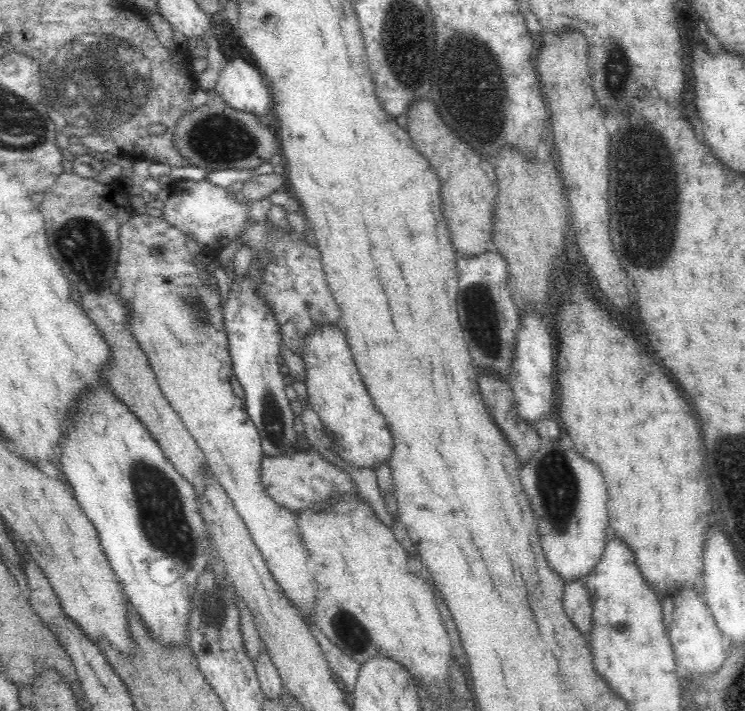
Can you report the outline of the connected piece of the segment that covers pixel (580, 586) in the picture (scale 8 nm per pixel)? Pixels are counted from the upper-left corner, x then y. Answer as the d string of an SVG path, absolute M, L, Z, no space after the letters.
M574 579L563 586L563 607L568 618L586 636L592 626L592 605L585 581Z

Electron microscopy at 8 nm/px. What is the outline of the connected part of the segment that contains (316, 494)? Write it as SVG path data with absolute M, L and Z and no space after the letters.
M314 450L285 455L263 454L259 481L274 503L294 512L308 508L322 509L328 502L334 502L340 493L358 493L355 483L346 471L330 463Z

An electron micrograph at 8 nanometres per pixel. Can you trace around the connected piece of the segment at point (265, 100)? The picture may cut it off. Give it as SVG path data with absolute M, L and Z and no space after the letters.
M242 56L227 60L224 69L218 73L215 91L226 105L254 113L264 124L273 122L269 83L262 71Z

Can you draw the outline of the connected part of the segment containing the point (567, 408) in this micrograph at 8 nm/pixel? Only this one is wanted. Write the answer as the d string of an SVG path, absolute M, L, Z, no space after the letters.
M569 257L568 260L564 262L564 265L561 267L561 269L556 272L558 274L556 278L554 278L553 284L556 286L554 288L554 293L558 295L557 302L554 305L555 308L558 308L558 312L554 313L553 317L553 328L555 332L555 364L556 364L556 374L555 374L555 384L557 386L557 408L556 411L559 415L560 422L562 423L562 427L564 427L568 431L569 437L572 439L572 442L575 444L574 445L574 450L578 451L578 453L582 454L582 456L586 456L586 458L590 458L590 460L594 460L594 464L596 466L600 466L600 470L602 470L602 474L606 474L604 478L606 478L606 486L608 486L608 514L609 514L609 520L608 520L608 529L610 533L613 533L613 535L616 535L616 537L620 537L630 545L630 549L634 551L634 560L636 561L636 565L638 565L638 569L642 571L642 578L644 578L644 581L650 585L650 587L654 587L654 591L658 593L658 598L662 600L662 597L665 595L670 595L674 596L678 591L680 587L694 587L694 589L698 589L701 587L701 581L702 581L702 574L703 574L703 546L704 546L704 539L705 539L705 530L710 527L711 520L714 516L714 512L712 512L712 500L708 498L710 494L708 494L708 484L686 484L686 482L694 482L694 476L696 476L696 472L700 474L702 472L702 442L700 442L700 430L696 428L698 424L696 424L696 416L694 416L694 412L692 412L692 408L690 408L690 404L684 400L684 394L682 394L682 390L680 390L680 386L670 378L670 374L666 372L666 368L662 368L646 350L644 350L644 346L646 346L646 343L642 343L634 338L628 330L622 328L620 324L616 321L616 318L612 318L610 315L610 310L607 310L606 308L602 308L602 306L599 303L596 303L596 299L594 299L592 291L588 291L588 288L584 287L584 283L582 283L582 279L580 279L580 276L576 274L576 269L573 266L574 261L577 261L577 258Z

